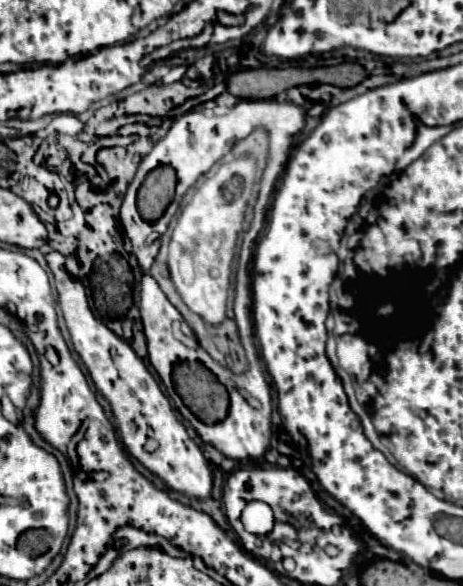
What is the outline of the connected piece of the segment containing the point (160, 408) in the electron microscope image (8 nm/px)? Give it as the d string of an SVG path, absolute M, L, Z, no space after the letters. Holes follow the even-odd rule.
M51 250L45 254L45 260L55 276L55 286L59 294L59 306L63 318L67 322L71 342L75 352L85 362L97 390L109 400L113 416L117 420L123 444L129 454L135 456L145 468L157 474L169 488L183 492L185 496L195 496L205 500L211 494L211 468L205 460L201 448L191 440L185 426L177 420L170 401L159 388L153 374L147 370L143 360L135 354L135 350L113 334L101 320L97 320L87 304L85 286L75 280L65 268L65 256ZM145 438L157 438L159 448L153 452L145 452Z

